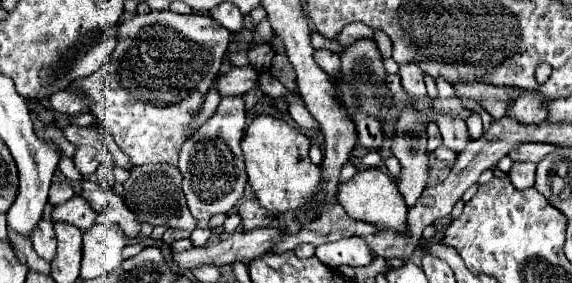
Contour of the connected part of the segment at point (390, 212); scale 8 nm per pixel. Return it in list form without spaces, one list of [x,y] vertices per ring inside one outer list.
[[[368,168],[368,170],[356,172],[348,182],[340,184],[338,202],[356,220],[364,220],[364,222],[376,224],[378,228],[394,230],[398,234],[406,232],[406,228],[408,228],[408,220],[406,220],[408,206],[406,206],[406,200],[398,192],[396,182],[390,176],[386,176],[384,172],[380,172],[378,168]]]

